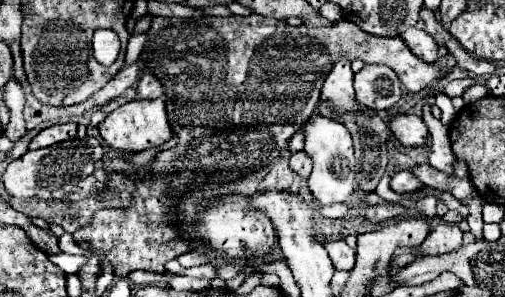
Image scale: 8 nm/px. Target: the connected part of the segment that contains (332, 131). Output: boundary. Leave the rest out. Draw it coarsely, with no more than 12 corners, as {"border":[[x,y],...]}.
{"border":[[342,121],[304,123],[308,189],[322,205],[350,199],[352,137]]}

